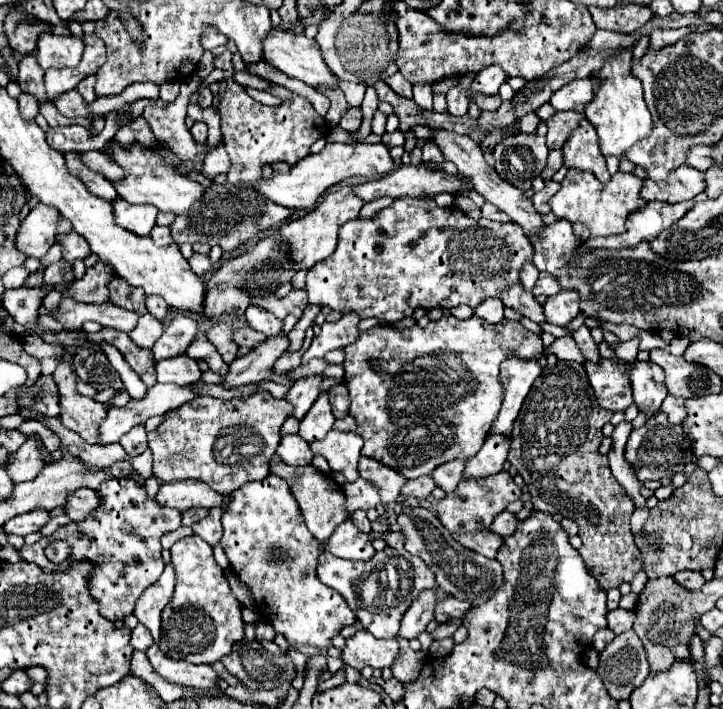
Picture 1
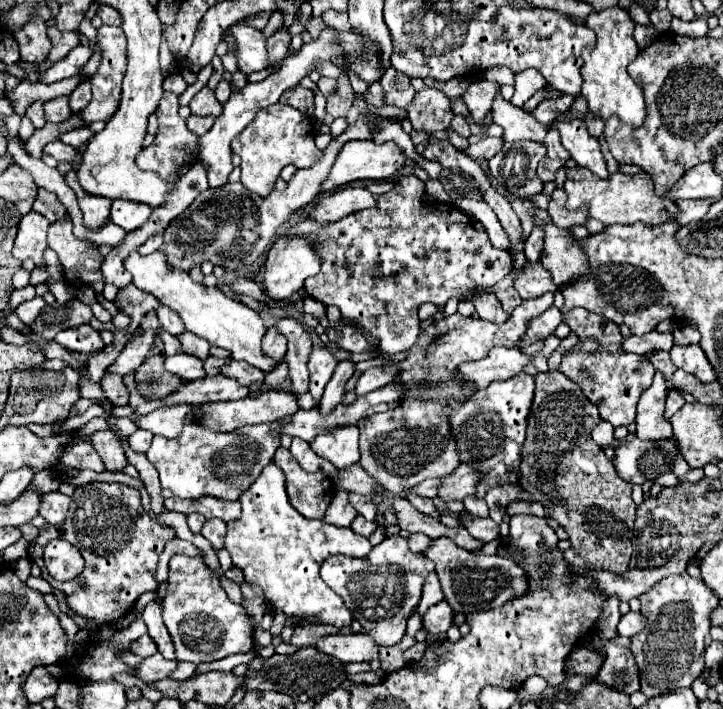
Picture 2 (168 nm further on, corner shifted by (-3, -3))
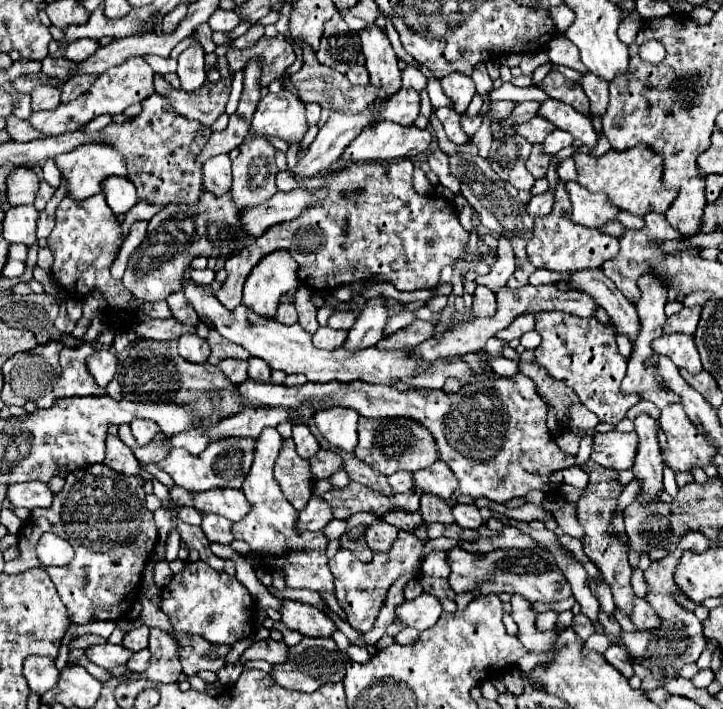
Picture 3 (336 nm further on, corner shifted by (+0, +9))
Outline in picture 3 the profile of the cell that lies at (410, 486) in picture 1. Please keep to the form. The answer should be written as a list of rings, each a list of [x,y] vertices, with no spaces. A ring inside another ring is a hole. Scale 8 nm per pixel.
[[[422,494],[422,498],[420,498],[420,512],[424,516],[424,526],[430,526],[434,522],[454,524],[452,508],[442,498],[436,498],[436,496],[430,496],[430,494]]]

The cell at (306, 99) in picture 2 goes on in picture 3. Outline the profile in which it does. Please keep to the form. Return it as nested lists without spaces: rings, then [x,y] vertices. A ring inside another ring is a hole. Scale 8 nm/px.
[[[304,48],[304,66],[300,72],[290,76],[294,88],[300,94],[302,102],[316,102],[326,110],[340,110],[340,112],[364,112],[364,108],[368,108],[368,104],[372,104],[378,96],[376,86],[368,84],[368,86],[354,86],[348,82],[348,78],[340,72],[334,72],[332,68],[324,68],[318,60],[316,54],[310,48]]]

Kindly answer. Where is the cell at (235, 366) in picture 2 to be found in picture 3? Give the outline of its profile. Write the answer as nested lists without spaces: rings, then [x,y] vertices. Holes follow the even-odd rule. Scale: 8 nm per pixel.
[[[250,358],[250,366],[248,366],[248,374],[250,374],[250,380],[258,380],[258,382],[264,382],[264,380],[270,380],[270,368],[268,364],[264,364],[264,360],[260,358]]]

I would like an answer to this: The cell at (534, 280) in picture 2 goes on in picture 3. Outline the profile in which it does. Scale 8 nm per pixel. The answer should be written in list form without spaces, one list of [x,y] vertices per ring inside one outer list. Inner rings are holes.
[[[456,152],[450,156],[450,170],[452,174],[460,180],[460,186],[462,186],[462,196],[472,204],[472,208],[480,214],[480,222],[482,226],[486,226],[492,234],[504,234],[508,236],[512,248],[514,248],[514,254],[516,254],[516,260],[520,264],[524,264],[528,260],[528,254],[526,254],[526,244],[528,240],[532,238],[532,230],[534,230],[534,220],[528,216],[526,212],[526,204],[520,200],[518,196],[518,190],[512,188],[510,184],[506,184],[504,180],[500,180],[488,160],[480,158],[480,156],[472,156],[472,154],[462,154],[462,152]]]

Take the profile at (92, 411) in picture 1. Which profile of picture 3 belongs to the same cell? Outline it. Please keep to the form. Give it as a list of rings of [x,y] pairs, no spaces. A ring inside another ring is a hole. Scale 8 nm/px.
[[[112,434],[106,438],[104,464],[118,474],[140,474],[140,462],[136,460],[136,456],[132,456],[132,450],[118,436]]]

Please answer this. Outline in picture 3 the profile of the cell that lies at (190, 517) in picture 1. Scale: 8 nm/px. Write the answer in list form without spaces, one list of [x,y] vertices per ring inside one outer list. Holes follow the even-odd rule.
[[[180,508],[178,518],[180,518],[182,522],[186,522],[186,524],[194,524],[194,526],[198,526],[198,524],[202,522],[202,514],[198,514],[196,508]]]

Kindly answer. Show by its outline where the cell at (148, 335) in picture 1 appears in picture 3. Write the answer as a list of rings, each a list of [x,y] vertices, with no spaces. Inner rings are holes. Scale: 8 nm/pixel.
[[[98,350],[96,354],[86,358],[86,368],[96,380],[96,384],[106,388],[110,380],[116,376],[116,358],[110,350]]]

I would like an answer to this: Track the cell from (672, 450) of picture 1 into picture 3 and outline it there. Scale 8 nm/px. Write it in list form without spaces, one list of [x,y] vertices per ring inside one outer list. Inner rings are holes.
[[[606,432],[606,434],[594,434],[592,436],[592,454],[590,460],[604,468],[614,470],[630,470],[634,464],[638,448],[638,436],[636,432]]]

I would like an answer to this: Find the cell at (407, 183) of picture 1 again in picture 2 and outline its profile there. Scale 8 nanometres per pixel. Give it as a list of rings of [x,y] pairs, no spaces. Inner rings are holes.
[[[345,186],[335,190],[329,196],[323,196],[313,210],[309,210],[309,218],[319,222],[341,220],[349,214],[355,214],[363,208],[373,208],[377,196],[371,194],[365,186]]]

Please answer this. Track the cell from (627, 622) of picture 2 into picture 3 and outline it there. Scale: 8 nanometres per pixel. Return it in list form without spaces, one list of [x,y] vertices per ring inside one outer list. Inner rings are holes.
[[[642,598],[634,600],[634,608],[632,608],[630,620],[634,622],[634,626],[638,630],[652,630],[652,628],[660,626],[660,616],[656,616],[654,608]]]

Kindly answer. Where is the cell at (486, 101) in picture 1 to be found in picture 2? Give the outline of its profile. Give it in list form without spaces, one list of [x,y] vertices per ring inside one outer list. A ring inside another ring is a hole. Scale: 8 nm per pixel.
[[[501,96],[493,100],[491,114],[493,114],[493,122],[505,128],[505,136],[503,136],[505,142],[515,142],[515,140],[543,142],[549,130],[547,126],[539,124],[529,112],[513,106],[511,102],[505,102]]]

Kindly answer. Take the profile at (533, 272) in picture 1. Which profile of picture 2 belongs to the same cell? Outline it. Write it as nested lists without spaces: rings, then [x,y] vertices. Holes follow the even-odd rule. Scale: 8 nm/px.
[[[533,228],[533,232],[525,240],[527,260],[533,262],[533,264],[537,264],[539,262],[539,256],[541,256],[541,250],[543,250],[543,230],[541,228]]]

